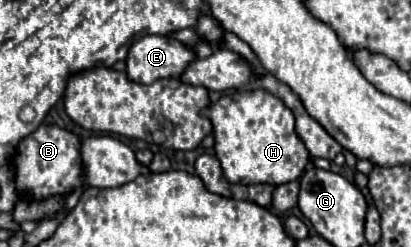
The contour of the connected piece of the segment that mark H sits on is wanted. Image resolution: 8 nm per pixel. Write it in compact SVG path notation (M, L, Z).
M242 90L234 96L222 96L218 102L210 104L206 110L202 110L204 116L210 118L214 128L214 148L218 150L218 160L222 164L224 176L232 184L286 184L292 180L298 180L310 160L308 148L298 138L294 130L294 114L292 110L274 94L264 90Z

